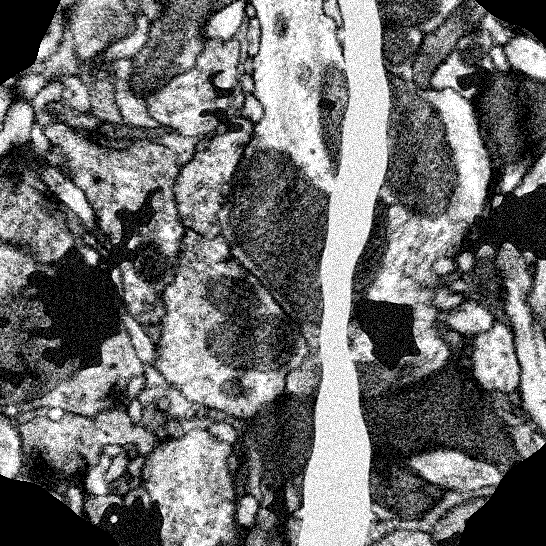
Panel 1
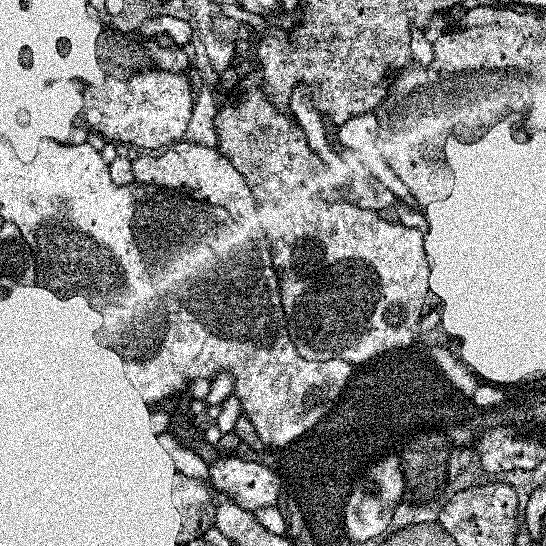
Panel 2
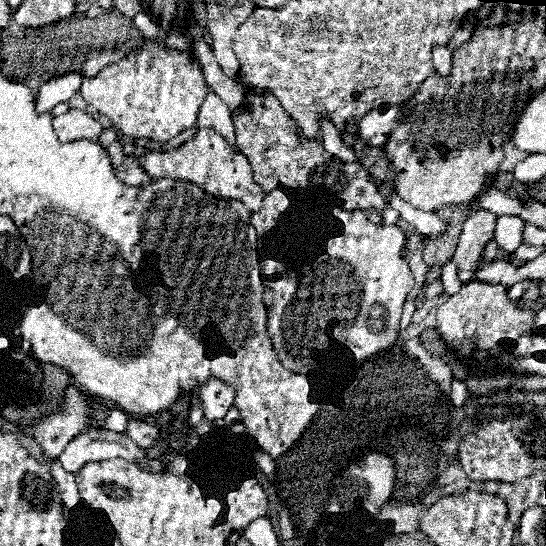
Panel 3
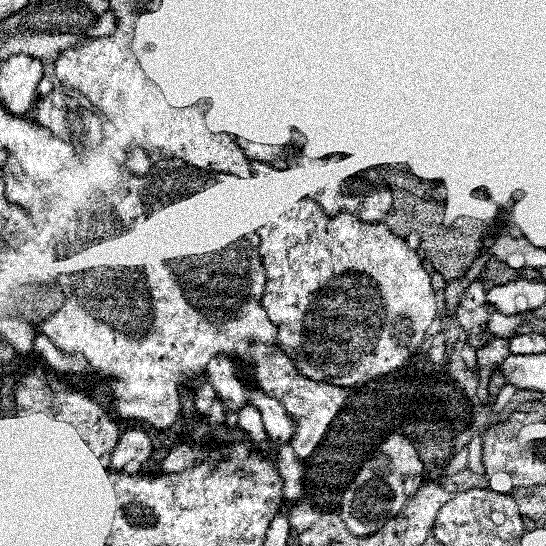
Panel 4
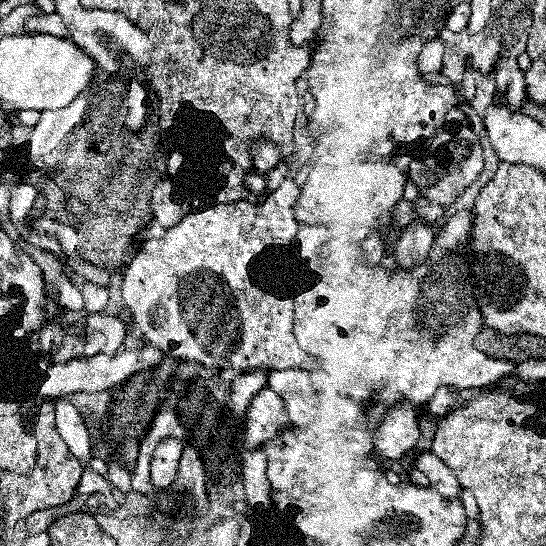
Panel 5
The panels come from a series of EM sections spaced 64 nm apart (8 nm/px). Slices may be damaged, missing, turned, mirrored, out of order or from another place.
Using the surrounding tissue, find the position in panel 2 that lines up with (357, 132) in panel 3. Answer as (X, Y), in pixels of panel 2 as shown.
(346, 136)

